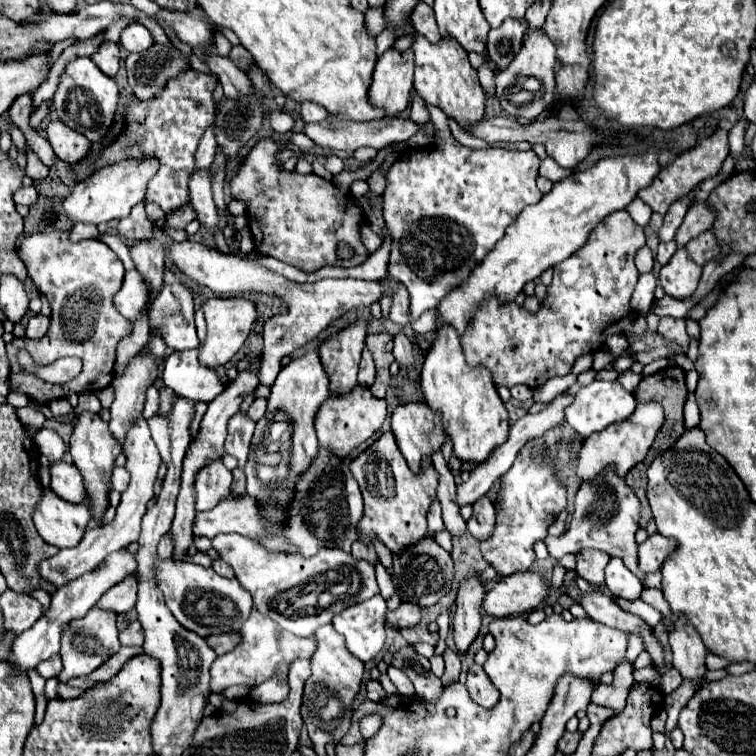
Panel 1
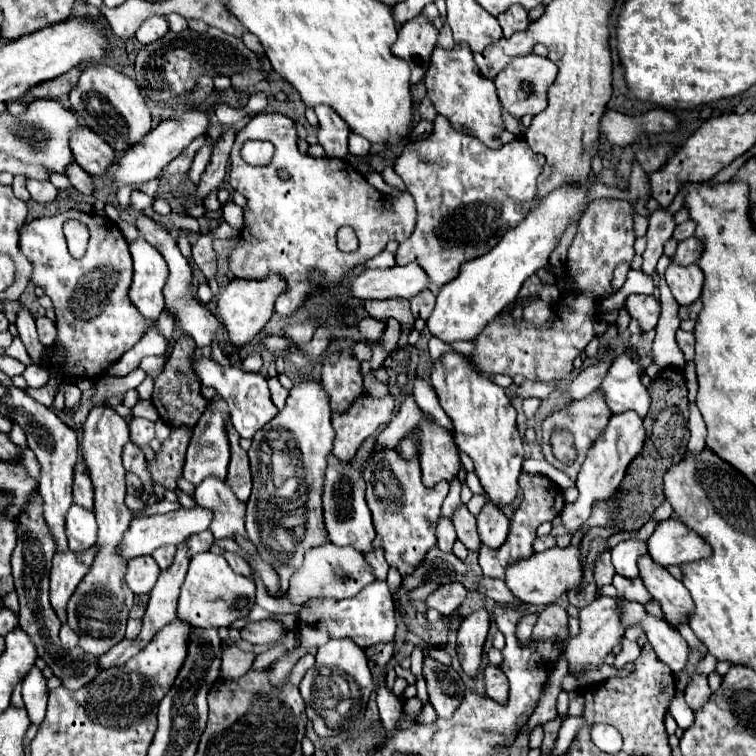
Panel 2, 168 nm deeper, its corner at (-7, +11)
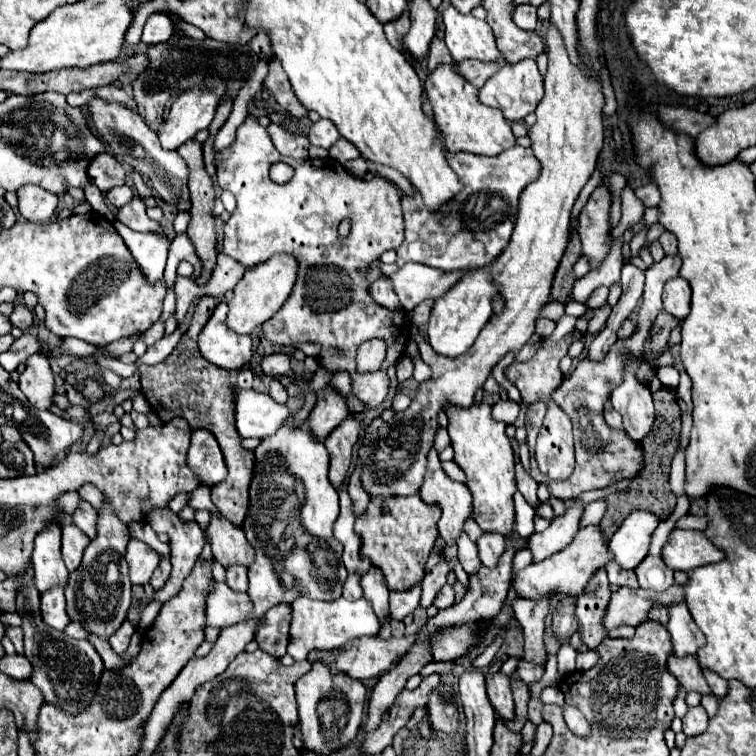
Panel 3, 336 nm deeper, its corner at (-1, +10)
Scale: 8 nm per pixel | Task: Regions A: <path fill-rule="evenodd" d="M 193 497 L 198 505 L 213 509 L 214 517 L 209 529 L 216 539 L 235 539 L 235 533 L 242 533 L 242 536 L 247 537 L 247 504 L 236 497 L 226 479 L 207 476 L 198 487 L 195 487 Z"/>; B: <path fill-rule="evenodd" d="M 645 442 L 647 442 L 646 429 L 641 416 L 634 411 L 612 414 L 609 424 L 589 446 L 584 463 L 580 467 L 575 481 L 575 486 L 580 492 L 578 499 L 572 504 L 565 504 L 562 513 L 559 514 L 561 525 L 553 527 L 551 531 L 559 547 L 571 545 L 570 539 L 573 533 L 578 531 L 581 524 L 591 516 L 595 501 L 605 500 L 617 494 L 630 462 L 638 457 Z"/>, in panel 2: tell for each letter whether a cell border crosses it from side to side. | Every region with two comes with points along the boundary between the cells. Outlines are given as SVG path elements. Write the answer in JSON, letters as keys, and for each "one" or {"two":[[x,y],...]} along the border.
{"A":"one","B":"one"}

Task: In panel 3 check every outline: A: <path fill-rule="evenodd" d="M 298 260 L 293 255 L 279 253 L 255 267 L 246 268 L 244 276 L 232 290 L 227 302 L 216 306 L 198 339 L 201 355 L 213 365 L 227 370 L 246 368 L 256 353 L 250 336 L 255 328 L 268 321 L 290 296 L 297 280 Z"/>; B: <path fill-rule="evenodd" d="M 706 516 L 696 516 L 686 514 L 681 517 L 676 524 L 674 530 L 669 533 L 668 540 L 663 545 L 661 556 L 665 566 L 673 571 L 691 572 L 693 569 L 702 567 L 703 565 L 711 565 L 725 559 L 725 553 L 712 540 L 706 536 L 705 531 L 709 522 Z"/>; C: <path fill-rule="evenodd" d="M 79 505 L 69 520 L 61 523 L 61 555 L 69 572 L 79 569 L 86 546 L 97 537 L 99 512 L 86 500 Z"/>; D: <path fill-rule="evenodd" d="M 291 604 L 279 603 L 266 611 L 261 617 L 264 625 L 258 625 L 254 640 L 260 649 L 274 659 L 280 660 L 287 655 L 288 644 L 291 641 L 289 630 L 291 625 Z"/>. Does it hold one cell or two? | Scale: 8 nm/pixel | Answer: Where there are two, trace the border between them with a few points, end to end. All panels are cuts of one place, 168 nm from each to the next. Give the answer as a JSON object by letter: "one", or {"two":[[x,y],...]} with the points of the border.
{"A":{"two":[[227,302],[228,309],[225,323],[236,332],[249,335]]},"B":{"two":[[674,528],[691,528],[704,532]]},"C":{"two":[[69,519],[80,530],[89,540]]},"D":"one"}

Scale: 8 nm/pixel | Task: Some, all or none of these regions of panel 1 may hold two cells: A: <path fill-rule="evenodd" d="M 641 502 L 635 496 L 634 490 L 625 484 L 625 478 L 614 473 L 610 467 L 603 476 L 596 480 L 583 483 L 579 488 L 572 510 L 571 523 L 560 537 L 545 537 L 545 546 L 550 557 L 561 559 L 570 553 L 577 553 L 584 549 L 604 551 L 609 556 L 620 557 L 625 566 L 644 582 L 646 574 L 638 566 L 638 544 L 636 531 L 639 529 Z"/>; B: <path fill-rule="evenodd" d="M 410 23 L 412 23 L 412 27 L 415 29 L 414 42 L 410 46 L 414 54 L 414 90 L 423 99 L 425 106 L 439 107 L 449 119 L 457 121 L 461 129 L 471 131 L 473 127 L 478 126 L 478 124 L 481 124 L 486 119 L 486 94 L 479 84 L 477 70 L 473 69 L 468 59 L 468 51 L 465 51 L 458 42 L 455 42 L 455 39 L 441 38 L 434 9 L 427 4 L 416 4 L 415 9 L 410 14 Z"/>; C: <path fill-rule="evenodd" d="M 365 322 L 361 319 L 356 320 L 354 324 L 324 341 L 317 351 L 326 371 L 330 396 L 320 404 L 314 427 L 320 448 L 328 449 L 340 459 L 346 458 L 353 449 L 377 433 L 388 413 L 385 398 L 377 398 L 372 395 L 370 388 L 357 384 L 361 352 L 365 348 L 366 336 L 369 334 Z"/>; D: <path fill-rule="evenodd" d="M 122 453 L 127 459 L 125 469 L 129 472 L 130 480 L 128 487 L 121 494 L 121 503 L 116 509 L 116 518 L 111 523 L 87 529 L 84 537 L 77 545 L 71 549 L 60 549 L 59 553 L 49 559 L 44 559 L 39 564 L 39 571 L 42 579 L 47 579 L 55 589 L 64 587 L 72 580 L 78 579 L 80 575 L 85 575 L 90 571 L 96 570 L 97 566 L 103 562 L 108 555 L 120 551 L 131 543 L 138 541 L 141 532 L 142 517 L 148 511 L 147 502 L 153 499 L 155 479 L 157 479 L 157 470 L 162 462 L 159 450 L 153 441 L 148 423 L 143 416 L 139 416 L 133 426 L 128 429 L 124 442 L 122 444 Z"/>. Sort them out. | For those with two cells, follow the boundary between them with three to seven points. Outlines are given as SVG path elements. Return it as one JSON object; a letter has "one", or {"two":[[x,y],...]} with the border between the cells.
{"A":"one","B":{"two":[[415,32],[422,34],[434,43],[440,37]]},"C":{"two":[[358,384],[344,394],[337,395],[333,392],[330,394]]},"D":"one"}

